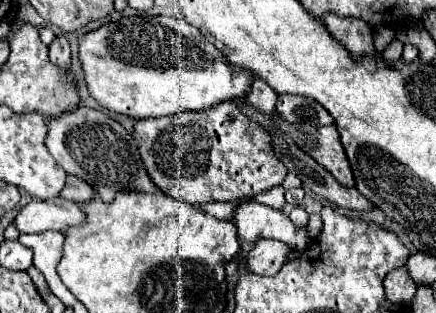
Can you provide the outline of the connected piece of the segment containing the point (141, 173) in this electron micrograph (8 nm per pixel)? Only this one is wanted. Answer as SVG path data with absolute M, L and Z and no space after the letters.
M79 107L75 113L63 113L61 117L51 117L47 123L45 147L53 159L71 175L77 175L91 183L103 201L111 201L117 191L147 191L159 193L137 153L137 145L129 131L125 131L115 119L101 111Z

